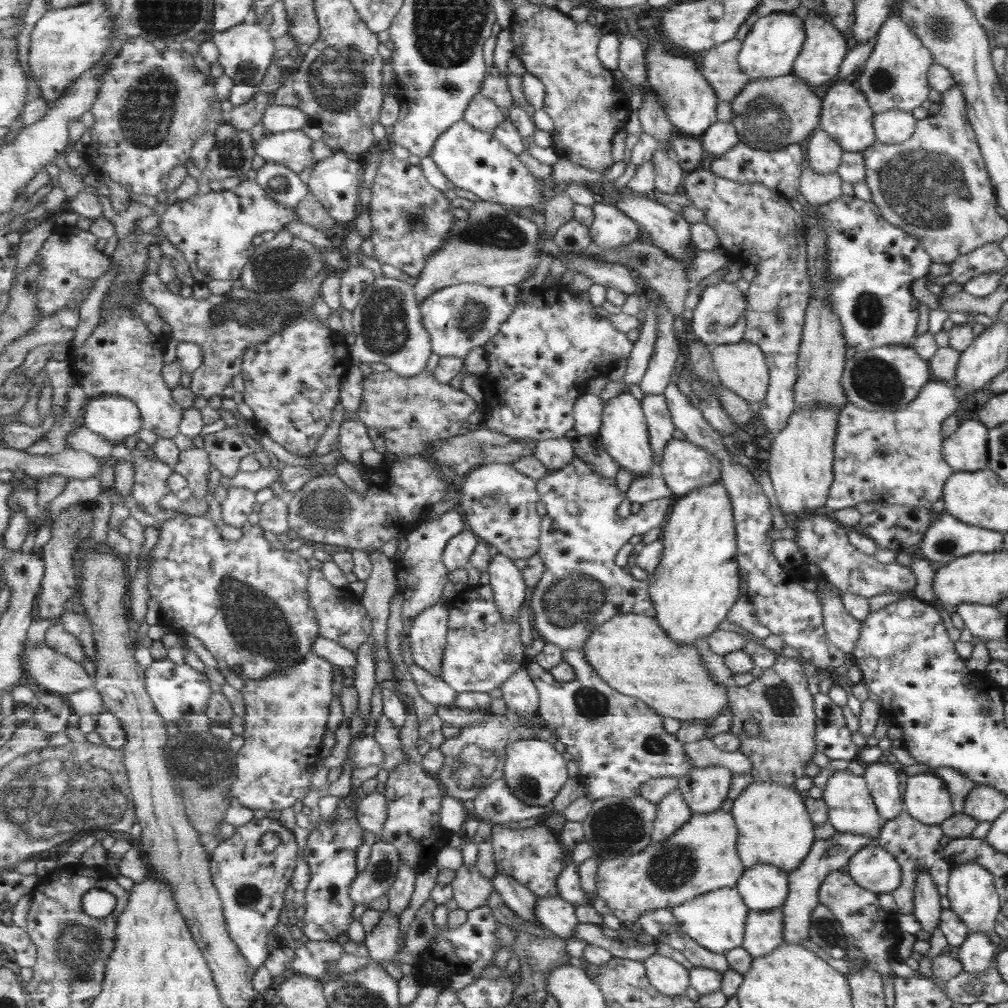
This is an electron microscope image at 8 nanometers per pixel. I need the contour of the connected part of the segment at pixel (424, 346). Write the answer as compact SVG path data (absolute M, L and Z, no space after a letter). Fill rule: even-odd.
M382 275L366 290L353 314L357 340L348 348L354 364L384 363L405 378L415 378L427 372L430 356L435 353L433 339L425 328L416 285Z

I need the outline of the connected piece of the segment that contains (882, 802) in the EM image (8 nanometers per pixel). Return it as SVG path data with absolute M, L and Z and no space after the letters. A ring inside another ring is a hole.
M881 759L878 762L867 764L863 774L874 805L882 819L894 820L904 810L902 798L900 798L900 772L892 768L892 765Z

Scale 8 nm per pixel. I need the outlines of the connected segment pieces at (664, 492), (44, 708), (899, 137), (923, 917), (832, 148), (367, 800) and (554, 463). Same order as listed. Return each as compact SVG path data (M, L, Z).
M658 471L653 472L650 476L640 476L636 478L632 487L628 491L630 501L646 504L660 498L678 498L672 492L672 488L668 486L666 478L659 474Z
M39 689L35 700L38 701L38 711L35 711L34 717L38 720L40 730L50 737L68 730L74 710L66 696Z
M891 110L873 115L876 141L884 144L903 143L910 139L916 124L916 118L909 112Z
M921 869L917 877L917 884L914 886L914 912L916 920L922 924L922 930L932 936L940 924L940 895L936 885Z
M814 130L809 135L808 152L809 166L818 174L837 174L840 166L843 150L840 145L824 132Z
M376 791L371 795L363 795L358 804L357 816L365 830L382 838L389 818L389 799L386 793Z
M567 436L561 439L538 441L535 456L550 471L558 471L577 459L574 444Z

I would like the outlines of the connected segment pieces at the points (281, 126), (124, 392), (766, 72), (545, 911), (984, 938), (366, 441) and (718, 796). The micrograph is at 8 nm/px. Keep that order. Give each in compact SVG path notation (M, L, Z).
M276 101L268 108L264 120L264 126L272 134L303 130L311 123L308 112L295 106L278 104Z
M105 296L101 314L102 320L92 336L76 351L75 365L87 401L105 395L128 397L141 409L147 430L158 437L176 438L182 433L185 409L175 400L163 374L166 338L155 334L134 308L121 301L112 304L110 296Z
M774 12L763 16L753 24L752 30L744 37L739 62L751 80L774 78L791 74L793 62L802 50L805 41L803 20L793 13Z
M562 896L539 897L536 909L538 909L540 921L558 937L567 941L577 936L581 922L573 902Z
M995 931L972 932L953 953L961 962L963 972L976 976L994 965L1001 942L1000 936Z
M352 416L342 426L340 451L349 462L363 465L361 472L370 490L366 494L353 491L336 474L316 476L308 481L289 503L292 528L304 542L374 551L400 533L410 534L416 530L431 513L433 506L444 500L450 482L441 476L434 462L430 463L422 456L400 455L396 456L394 466L383 464L372 470L362 463L362 456L368 450L376 450L376 442L368 434L368 425L360 416Z
M722 765L706 766L706 768L694 768L690 776L680 780L680 790L684 793L685 800L695 814L717 812L722 806L722 802L729 796L730 790L730 770Z

